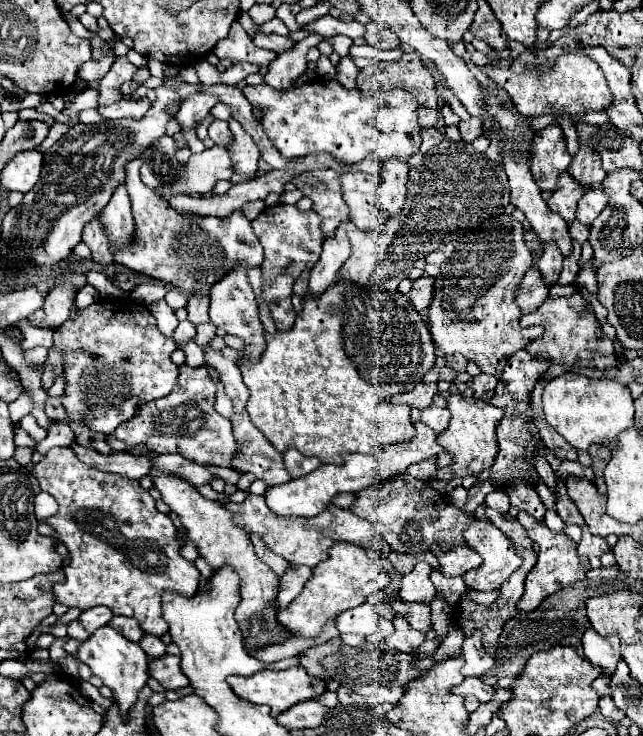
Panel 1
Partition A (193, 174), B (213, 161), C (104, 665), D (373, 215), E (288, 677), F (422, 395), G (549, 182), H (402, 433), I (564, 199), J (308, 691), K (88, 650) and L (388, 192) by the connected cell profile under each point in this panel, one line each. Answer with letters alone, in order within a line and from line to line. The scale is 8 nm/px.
A B
C K
D
E J
F
G
H
I
L

